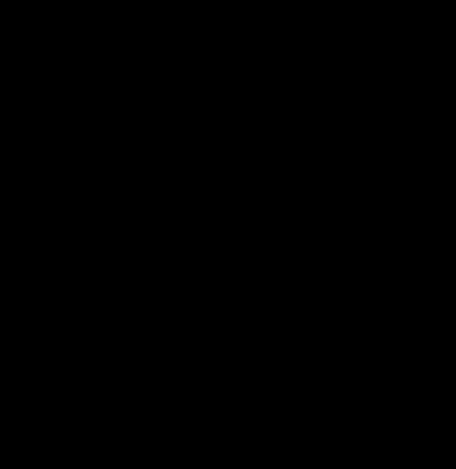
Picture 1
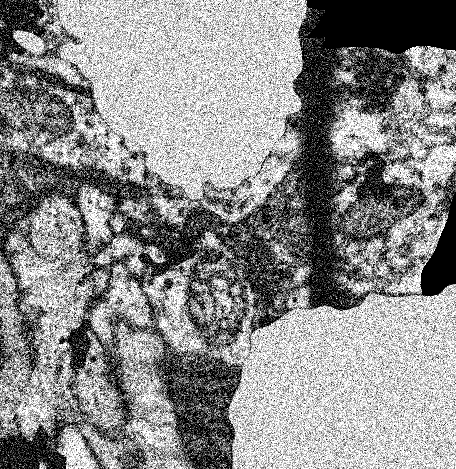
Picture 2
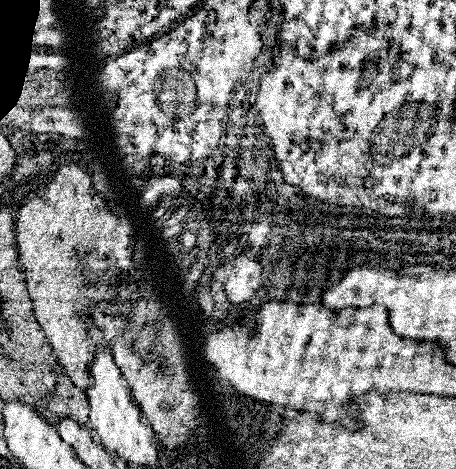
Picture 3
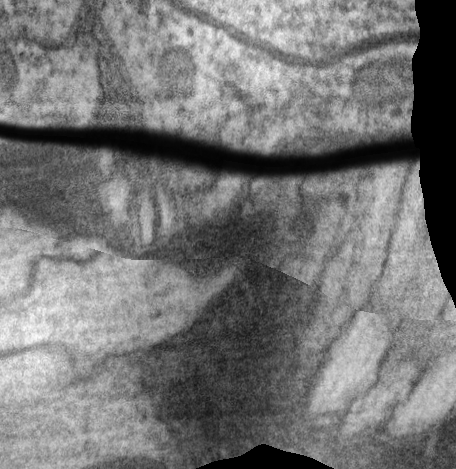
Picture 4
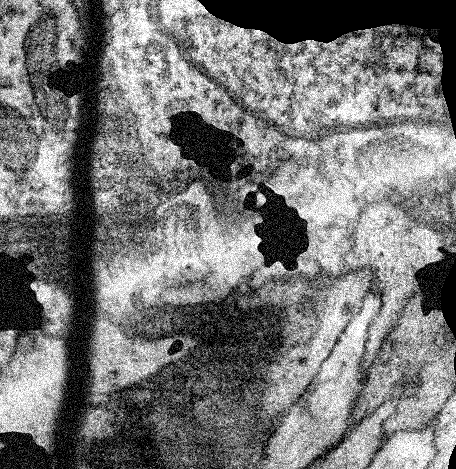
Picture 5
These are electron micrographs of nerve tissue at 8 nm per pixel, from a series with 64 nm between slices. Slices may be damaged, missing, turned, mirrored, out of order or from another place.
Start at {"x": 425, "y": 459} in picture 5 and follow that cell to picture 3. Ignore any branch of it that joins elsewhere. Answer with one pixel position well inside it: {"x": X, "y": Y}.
{"x": 34, "y": 440}

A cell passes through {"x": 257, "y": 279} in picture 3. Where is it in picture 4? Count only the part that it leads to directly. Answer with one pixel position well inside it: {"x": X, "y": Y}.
{"x": 115, "y": 194}

